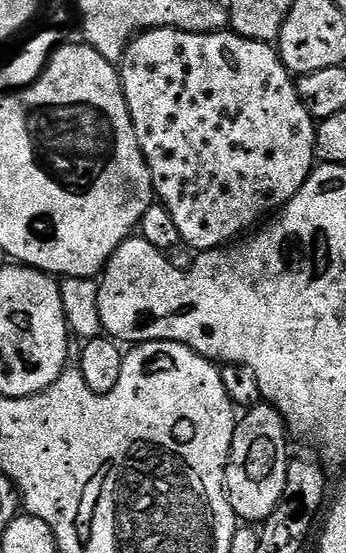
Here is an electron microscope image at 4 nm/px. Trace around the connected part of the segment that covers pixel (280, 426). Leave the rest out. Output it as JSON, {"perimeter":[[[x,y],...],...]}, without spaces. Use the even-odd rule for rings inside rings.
{"perimeter":[[[270,405],[253,406],[245,414],[248,415],[245,418],[243,415],[236,424],[224,473],[224,489],[228,491],[228,502],[241,523],[263,524],[283,500],[290,459],[290,431],[283,416]]]}

